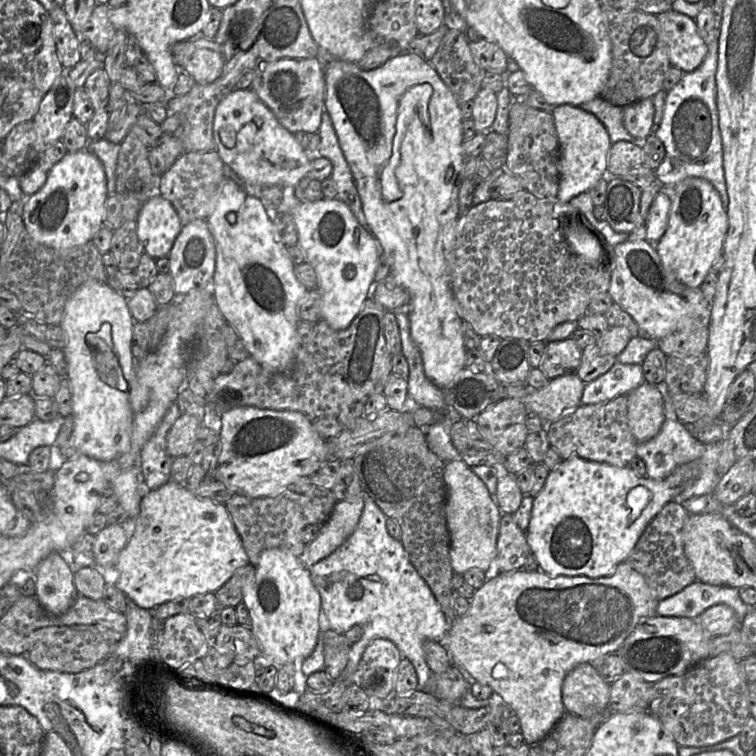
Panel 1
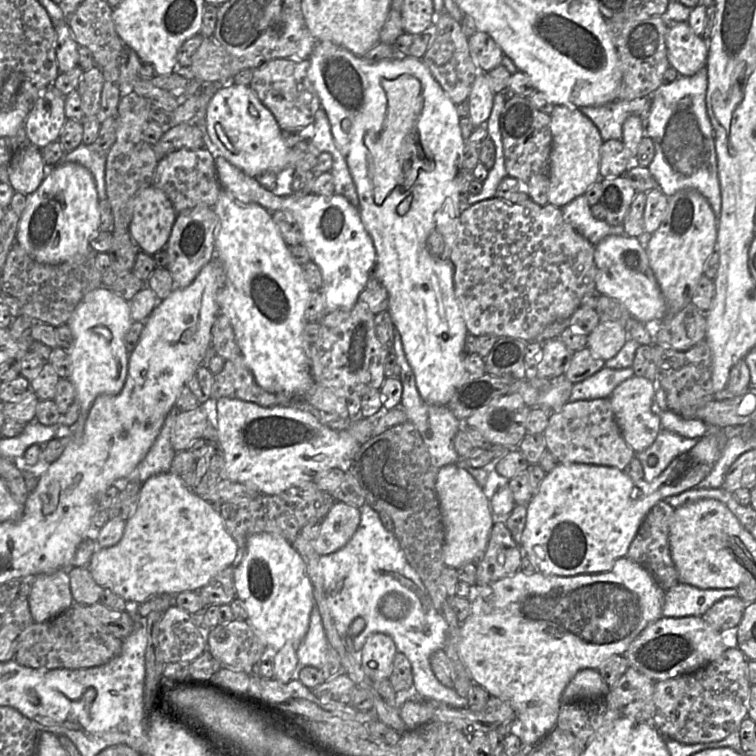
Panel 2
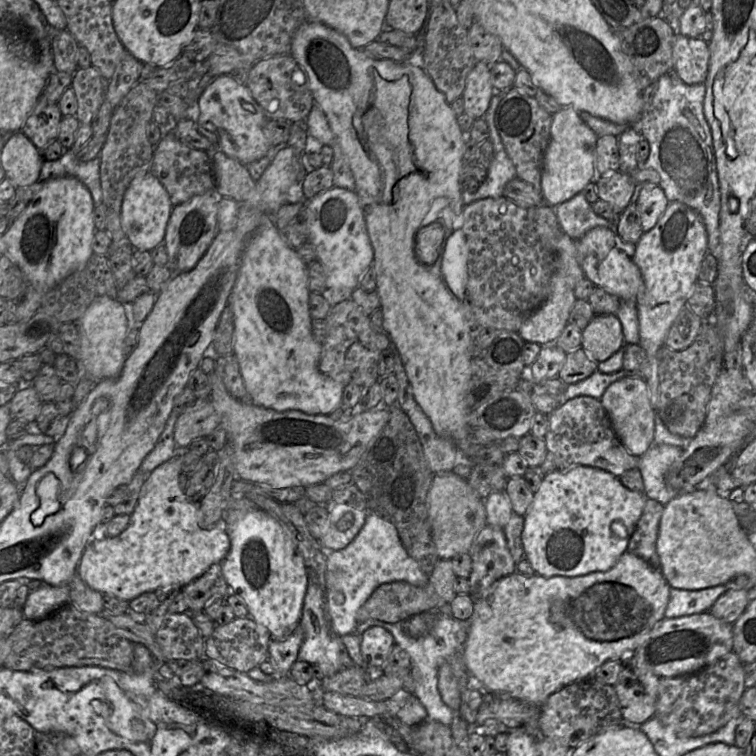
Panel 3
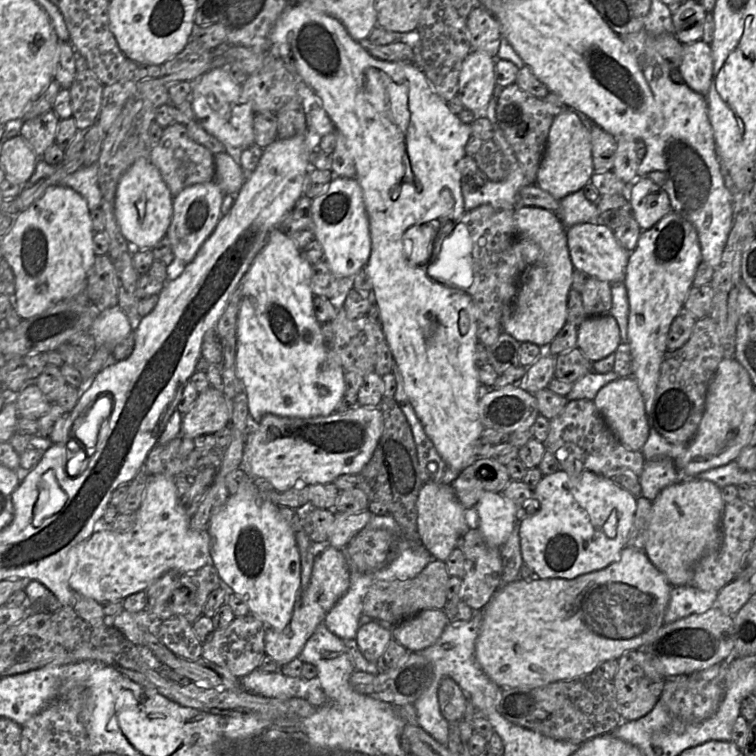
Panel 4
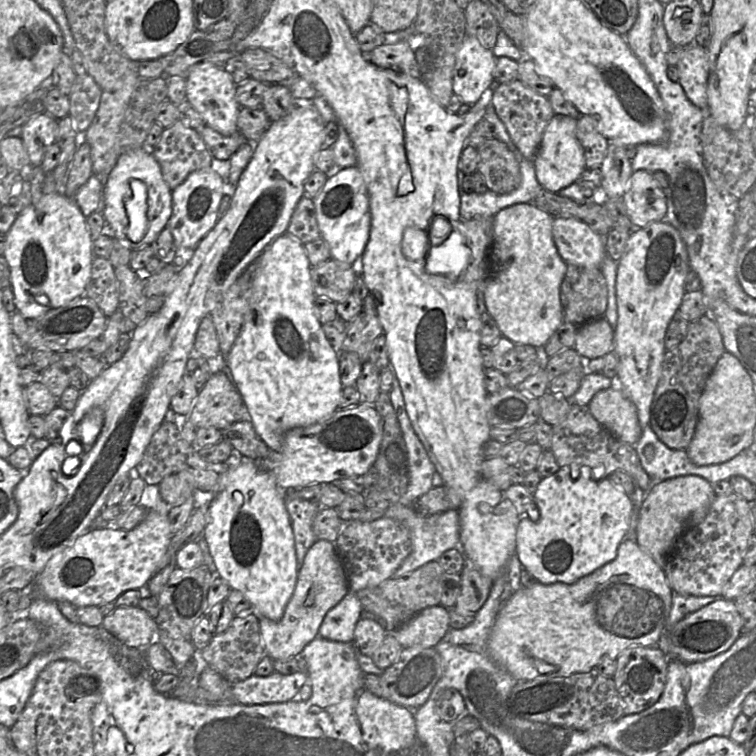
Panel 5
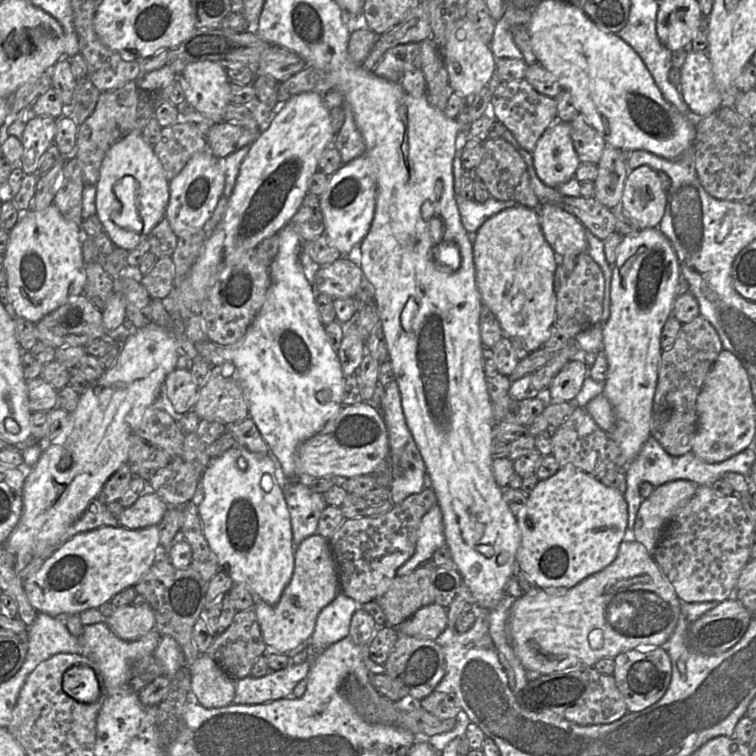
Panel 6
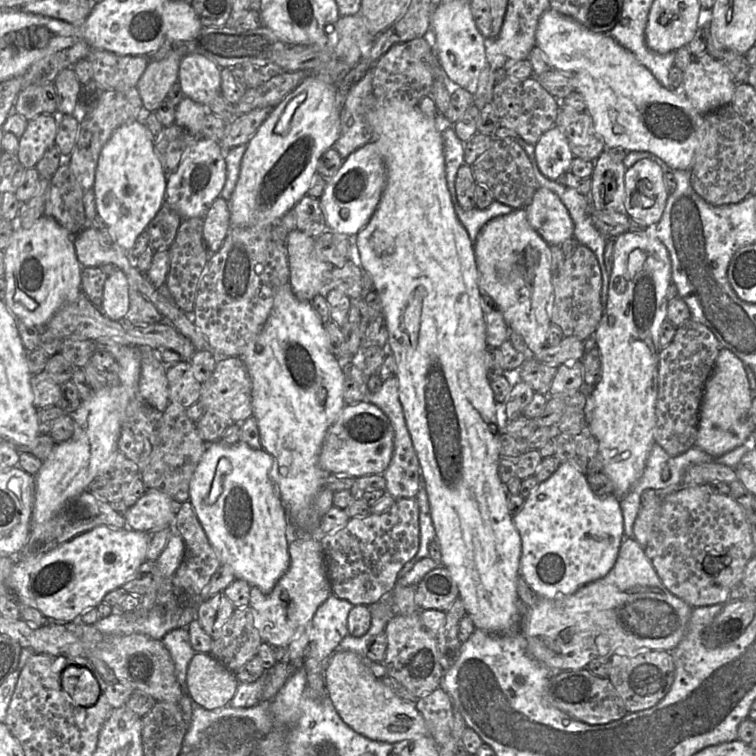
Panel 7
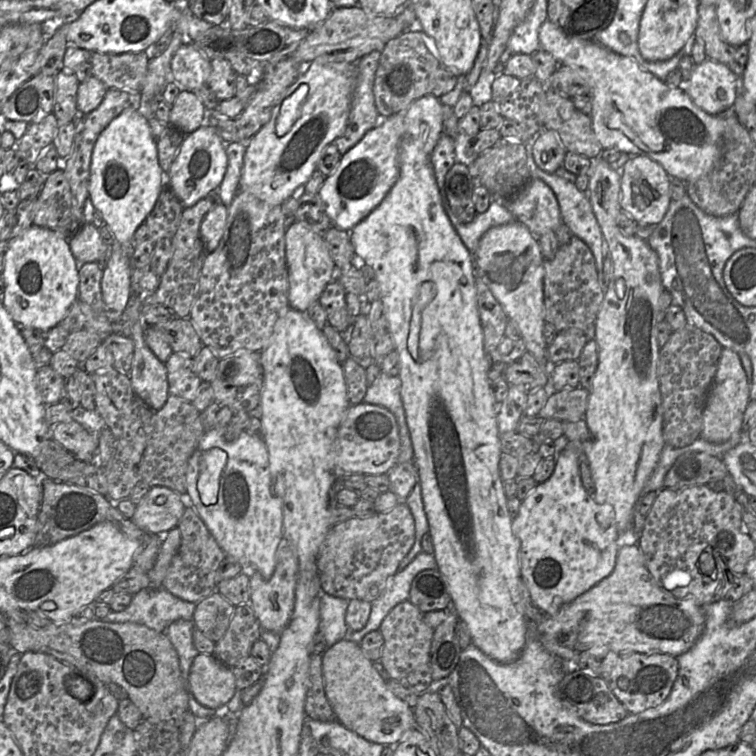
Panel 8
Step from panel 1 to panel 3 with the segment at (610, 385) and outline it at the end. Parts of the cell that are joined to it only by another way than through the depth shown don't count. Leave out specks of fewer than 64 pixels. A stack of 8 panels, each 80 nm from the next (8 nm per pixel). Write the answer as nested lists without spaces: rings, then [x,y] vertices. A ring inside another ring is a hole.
[[[623,369],[610,374],[605,374],[596,370],[584,380],[568,384],[565,392],[561,396],[561,403],[565,403],[578,396],[590,396],[600,399],[610,384],[624,376],[625,371],[623,371]]]

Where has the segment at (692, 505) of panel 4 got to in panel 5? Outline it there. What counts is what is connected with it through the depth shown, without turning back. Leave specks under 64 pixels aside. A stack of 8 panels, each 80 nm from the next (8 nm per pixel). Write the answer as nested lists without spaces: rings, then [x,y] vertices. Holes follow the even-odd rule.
[[[681,476],[661,481],[645,495],[635,542],[663,568],[685,529],[704,518],[715,497],[713,485],[698,476]]]

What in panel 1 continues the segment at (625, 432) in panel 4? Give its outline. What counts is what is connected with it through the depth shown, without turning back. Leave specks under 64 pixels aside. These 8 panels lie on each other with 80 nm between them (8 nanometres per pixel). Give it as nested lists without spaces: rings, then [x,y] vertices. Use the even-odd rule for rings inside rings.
[[[647,381],[628,395],[627,417],[637,443],[655,437],[665,420],[663,395]]]

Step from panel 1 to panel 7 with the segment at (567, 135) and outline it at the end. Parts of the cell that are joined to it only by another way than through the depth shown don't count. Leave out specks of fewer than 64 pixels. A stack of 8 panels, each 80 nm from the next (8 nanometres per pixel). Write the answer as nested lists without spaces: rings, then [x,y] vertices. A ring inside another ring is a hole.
[[[556,125],[541,135],[534,145],[534,154],[540,172],[553,181],[569,171],[574,158],[565,134]]]

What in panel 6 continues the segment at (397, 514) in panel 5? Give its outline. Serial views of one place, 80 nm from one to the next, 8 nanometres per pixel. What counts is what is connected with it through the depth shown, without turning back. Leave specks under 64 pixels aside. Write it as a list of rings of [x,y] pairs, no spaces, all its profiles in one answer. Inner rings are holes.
[[[438,505],[433,506],[421,519],[418,539],[414,554],[397,570],[397,576],[405,576],[419,566],[431,561],[434,552],[446,545],[444,534],[443,515]]]

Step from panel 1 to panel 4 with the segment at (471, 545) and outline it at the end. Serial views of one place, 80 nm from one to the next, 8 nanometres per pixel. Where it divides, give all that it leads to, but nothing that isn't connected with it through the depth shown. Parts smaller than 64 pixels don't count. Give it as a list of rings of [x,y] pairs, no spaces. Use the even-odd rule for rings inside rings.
[[[428,482],[419,492],[417,502],[417,526],[422,544],[433,559],[445,563],[455,548],[460,548],[462,540],[470,530],[466,521],[466,510],[456,497],[451,484]]]

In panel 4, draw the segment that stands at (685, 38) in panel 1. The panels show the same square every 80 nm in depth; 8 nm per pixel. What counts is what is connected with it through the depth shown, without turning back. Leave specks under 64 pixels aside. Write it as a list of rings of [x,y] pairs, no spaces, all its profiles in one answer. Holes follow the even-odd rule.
[[[701,39],[683,45],[682,61],[678,67],[685,83],[694,92],[706,97],[713,73],[713,58],[709,44]]]

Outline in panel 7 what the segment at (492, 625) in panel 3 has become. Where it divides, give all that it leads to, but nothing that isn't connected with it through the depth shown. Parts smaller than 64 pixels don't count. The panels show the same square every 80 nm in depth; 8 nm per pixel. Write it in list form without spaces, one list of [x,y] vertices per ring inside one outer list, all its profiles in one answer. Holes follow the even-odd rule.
[[[627,538],[622,541],[618,552],[616,563],[612,570],[603,578],[594,581],[576,593],[565,596],[556,597],[555,599],[539,598],[538,603],[529,609],[523,617],[520,630],[526,637],[528,649],[532,657],[547,666],[553,672],[562,672],[566,670],[584,669],[593,660],[610,660],[613,655],[620,654],[624,656],[635,656],[641,652],[651,650],[673,650],[683,638],[690,619],[692,607],[685,601],[671,593],[660,580],[655,568],[646,556],[644,548],[633,538]]]

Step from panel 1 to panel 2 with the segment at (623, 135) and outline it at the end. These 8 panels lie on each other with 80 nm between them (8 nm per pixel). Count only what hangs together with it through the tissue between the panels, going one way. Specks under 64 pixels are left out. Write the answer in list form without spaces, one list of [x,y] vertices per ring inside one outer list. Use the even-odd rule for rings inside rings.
[[[641,97],[631,101],[614,101],[600,106],[579,108],[598,128],[603,141],[621,140],[624,121],[631,115],[642,119],[644,131],[651,109],[650,97]]]

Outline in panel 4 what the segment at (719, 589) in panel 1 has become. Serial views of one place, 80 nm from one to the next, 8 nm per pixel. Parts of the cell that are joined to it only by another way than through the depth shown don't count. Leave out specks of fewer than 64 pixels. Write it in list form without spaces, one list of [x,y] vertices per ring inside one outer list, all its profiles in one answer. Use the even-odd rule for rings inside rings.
[[[692,585],[672,587],[664,623],[670,624],[691,614],[708,611],[714,607],[717,596],[718,592],[702,591]]]

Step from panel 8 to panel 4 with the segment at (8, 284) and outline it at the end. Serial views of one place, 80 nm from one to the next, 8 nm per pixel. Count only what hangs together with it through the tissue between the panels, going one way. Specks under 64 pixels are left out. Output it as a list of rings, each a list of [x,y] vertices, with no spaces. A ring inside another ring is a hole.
[[[49,186],[39,199],[19,212],[11,228],[1,238],[1,249],[3,258],[15,276],[14,303],[22,319],[30,319],[62,300],[72,299],[86,289],[88,273],[96,256],[93,236],[90,210],[86,200],[67,186]]]

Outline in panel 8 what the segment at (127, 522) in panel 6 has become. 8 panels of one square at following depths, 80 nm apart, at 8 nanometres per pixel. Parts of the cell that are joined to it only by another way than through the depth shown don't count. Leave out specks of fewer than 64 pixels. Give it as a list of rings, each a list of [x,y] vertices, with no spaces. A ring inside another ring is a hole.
[[[154,486],[136,506],[131,520],[146,533],[163,536],[177,527],[187,506],[187,501],[177,492]]]

